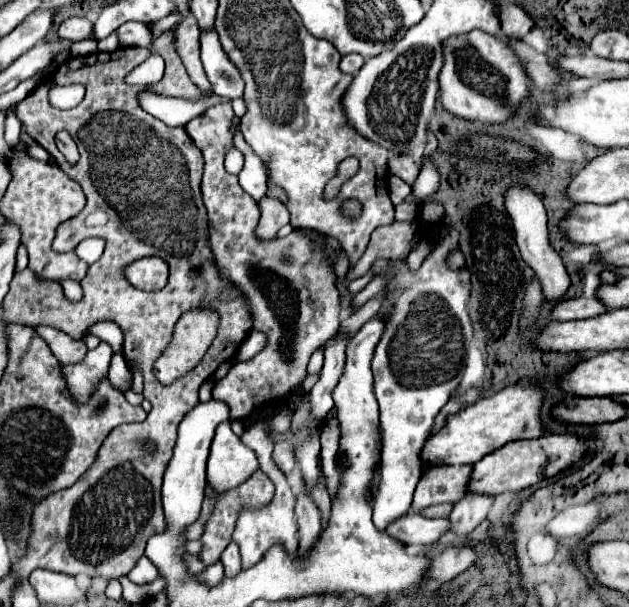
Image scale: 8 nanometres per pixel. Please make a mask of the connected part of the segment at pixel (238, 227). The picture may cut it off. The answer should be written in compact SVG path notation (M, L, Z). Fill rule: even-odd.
M229 102L215 104L213 108L205 110L201 116L193 118L185 126L185 130L195 142L195 146L203 152L203 160L205 160L201 192L209 216L209 248L213 252L215 266L221 278L233 282L235 288L245 298L247 310L251 314L251 330L259 330L267 336L267 344L259 354L255 354L247 362L235 362L227 372L227 376L217 380L217 384L213 386L213 400L225 402L231 412L231 422L235 422L235 420L249 418L255 410L261 410L269 404L283 402L285 396L289 396L303 384L303 380L307 378L307 364L311 354L317 348L321 348L331 338L331 334L337 332L341 324L341 306L339 306L339 292L335 288L335 272L323 270L323 266L319 266L319 258L311 254L311 242L307 242L307 238L299 238L299 234L289 234L285 238L275 238L271 244L255 234L259 222L259 206L249 194L243 192L243 188L237 182L237 176L231 176L223 168L225 148L231 146L233 142L231 118L233 118L233 110Z

